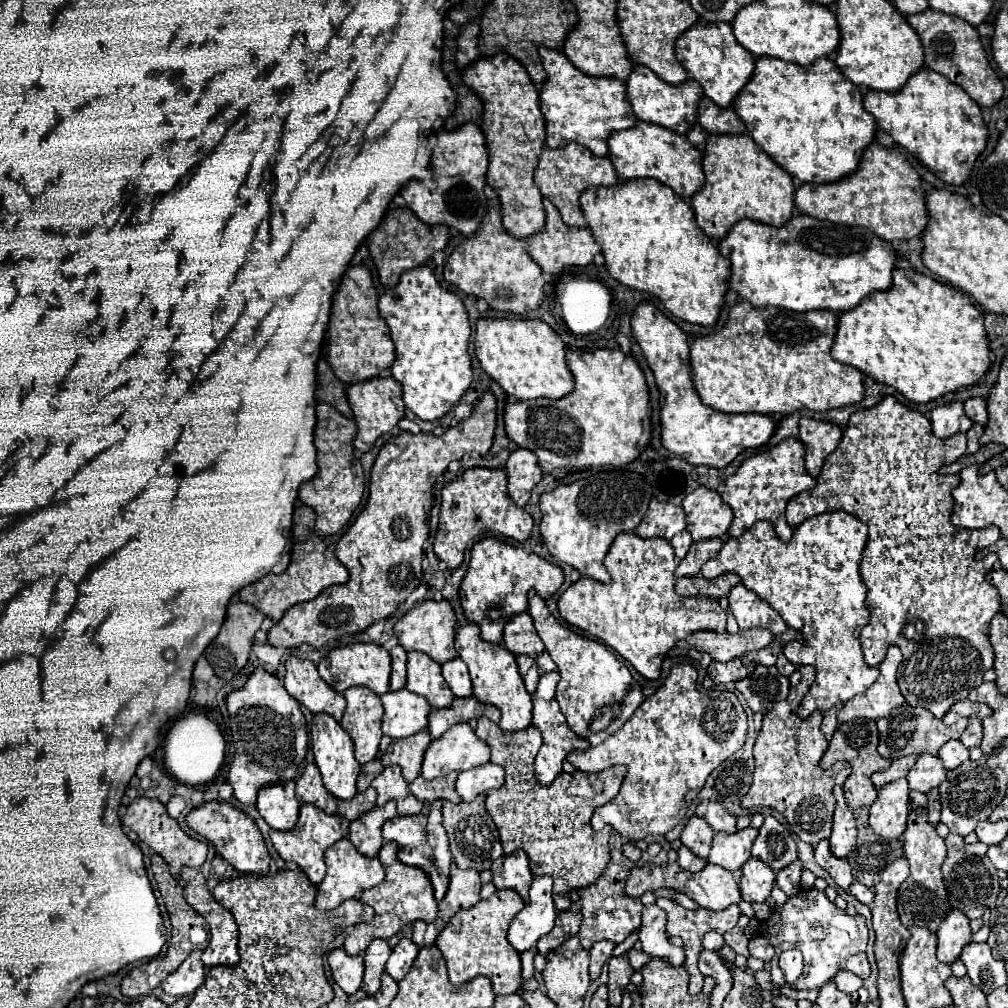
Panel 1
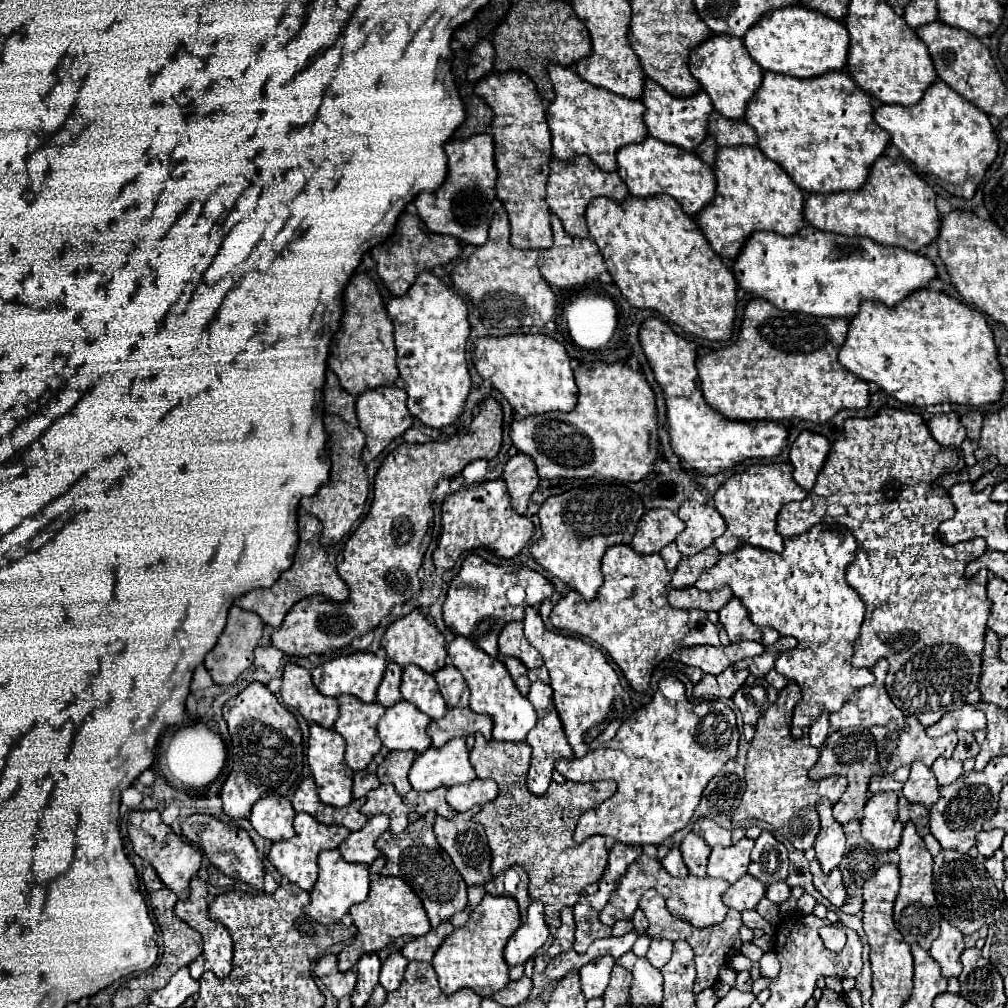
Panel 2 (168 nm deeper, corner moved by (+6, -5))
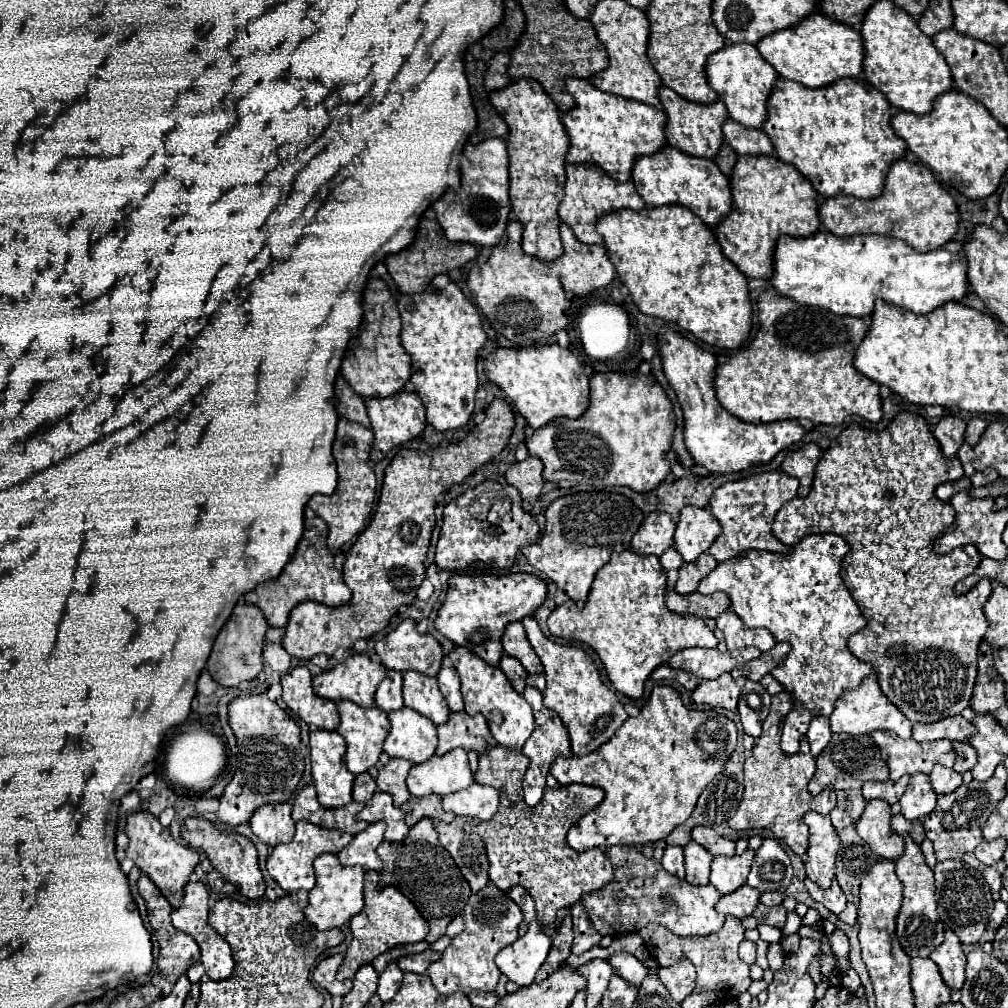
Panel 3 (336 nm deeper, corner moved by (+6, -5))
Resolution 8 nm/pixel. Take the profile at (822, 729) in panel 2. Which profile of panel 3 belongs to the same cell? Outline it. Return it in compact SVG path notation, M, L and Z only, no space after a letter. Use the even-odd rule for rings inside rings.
M827 717L813 719L813 723L809 725L809 731L807 731L807 739L809 739L809 745L811 745L811 755L817 757L831 739L829 719Z

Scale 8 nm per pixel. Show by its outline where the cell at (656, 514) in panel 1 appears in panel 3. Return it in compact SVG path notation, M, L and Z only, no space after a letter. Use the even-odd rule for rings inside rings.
M649 513L633 535L631 549L639 555L661 555L673 545L675 523L669 513Z

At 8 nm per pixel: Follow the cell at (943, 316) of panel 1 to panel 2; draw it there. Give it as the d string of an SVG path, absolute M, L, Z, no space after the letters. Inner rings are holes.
M917 289L899 301L895 307L885 307L879 301L863 301L859 313L849 321L849 333L839 349L839 363L861 377L863 381L877 383L891 397L915 407L929 407L939 403L985 405L995 403L1003 391L1003 373L997 361L993 333L981 311L965 305L943 293Z

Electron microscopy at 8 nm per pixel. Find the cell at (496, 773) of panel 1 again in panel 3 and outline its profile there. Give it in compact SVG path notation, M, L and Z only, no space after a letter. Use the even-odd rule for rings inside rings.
M473 783L463 791L445 795L443 807L459 817L479 817L481 821L489 821L497 813L499 791L495 787Z

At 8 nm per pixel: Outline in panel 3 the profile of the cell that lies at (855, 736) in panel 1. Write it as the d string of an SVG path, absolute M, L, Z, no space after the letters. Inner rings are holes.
M833 735L831 741L827 743L827 747L821 751L821 755L815 759L817 761L817 771L813 775L813 779L809 781L809 793L811 795L819 795L825 787L831 787L837 793L837 805L835 809L829 813L833 827L845 829L849 825L855 825L865 809L865 799L861 795L861 787L865 781L887 781L889 779L889 771L885 761L881 759L879 747L875 745L875 741L869 735Z

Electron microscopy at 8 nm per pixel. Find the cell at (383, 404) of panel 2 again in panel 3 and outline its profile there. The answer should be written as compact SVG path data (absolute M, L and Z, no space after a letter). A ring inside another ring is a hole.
M399 391L399 393L395 393L395 397L367 399L367 411L369 411L369 419L371 419L371 429L375 433L375 443L373 443L373 451L371 451L373 463L381 461L393 447L419 437L427 425L425 407L417 393Z

